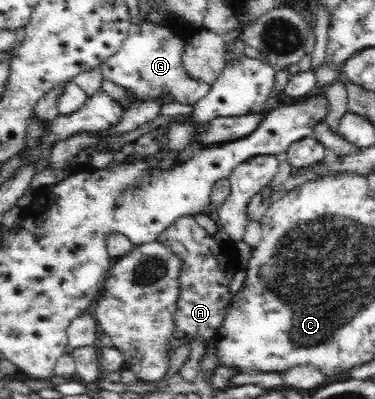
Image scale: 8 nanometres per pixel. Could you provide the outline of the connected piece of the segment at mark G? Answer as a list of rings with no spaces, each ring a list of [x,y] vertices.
[[[150,23],[150,26],[146,26],[150,32],[133,26],[134,34],[130,30],[117,52],[99,64],[101,75],[104,79],[122,86],[135,100],[148,102],[168,95],[172,102],[193,105],[208,92],[210,84],[197,81],[184,68],[182,56],[187,48],[187,42],[182,38],[182,34],[174,32],[168,26],[156,26],[156,23]]]

